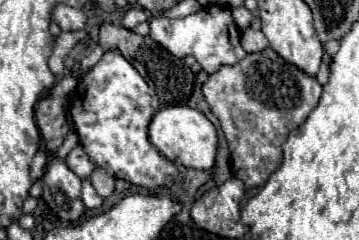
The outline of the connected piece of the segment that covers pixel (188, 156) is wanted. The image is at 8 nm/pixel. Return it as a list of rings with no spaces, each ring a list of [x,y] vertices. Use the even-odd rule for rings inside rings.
[[[169,105],[159,109],[149,123],[149,141],[157,147],[163,157],[183,167],[211,169],[215,165],[217,131],[201,111],[191,109],[187,105]]]

